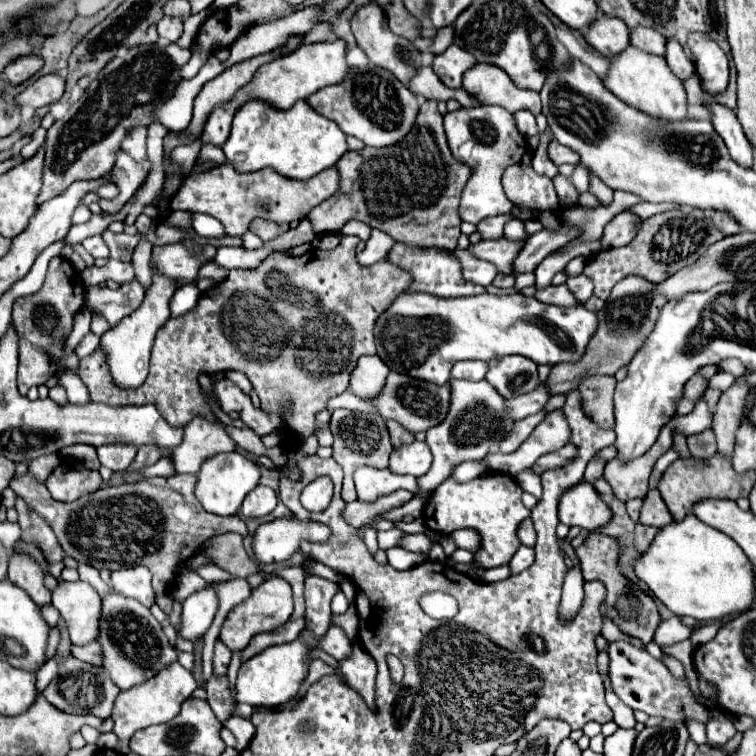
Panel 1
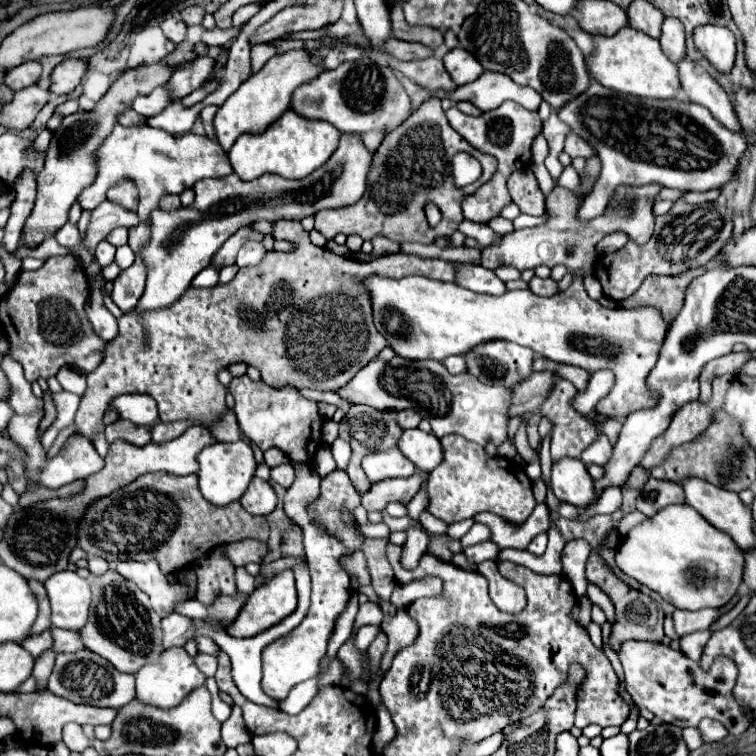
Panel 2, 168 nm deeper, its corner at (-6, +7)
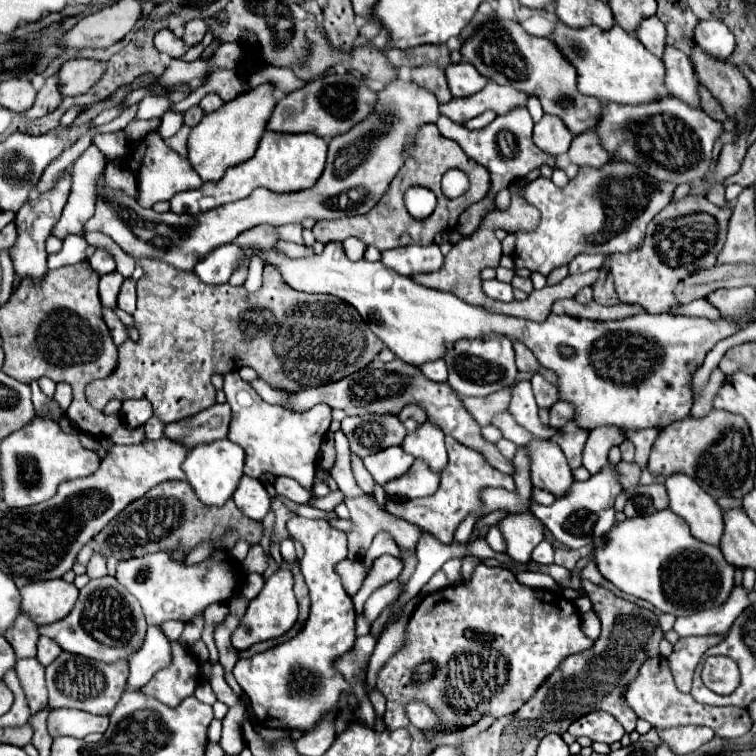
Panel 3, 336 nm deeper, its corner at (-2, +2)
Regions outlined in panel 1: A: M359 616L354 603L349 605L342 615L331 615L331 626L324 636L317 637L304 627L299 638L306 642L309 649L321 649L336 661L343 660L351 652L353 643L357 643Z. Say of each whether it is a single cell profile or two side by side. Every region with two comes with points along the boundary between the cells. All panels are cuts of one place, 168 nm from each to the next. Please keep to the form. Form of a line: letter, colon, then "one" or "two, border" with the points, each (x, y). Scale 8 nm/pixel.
A: two, border (331, 625), (338, 626), (352, 643)

